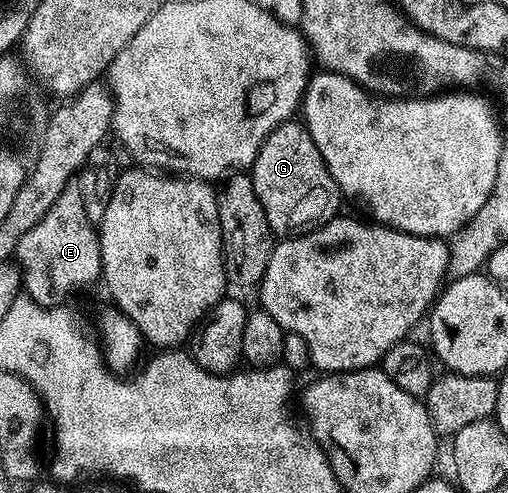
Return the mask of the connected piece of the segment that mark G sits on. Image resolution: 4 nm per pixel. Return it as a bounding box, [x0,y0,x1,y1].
[251,119,343,239]

